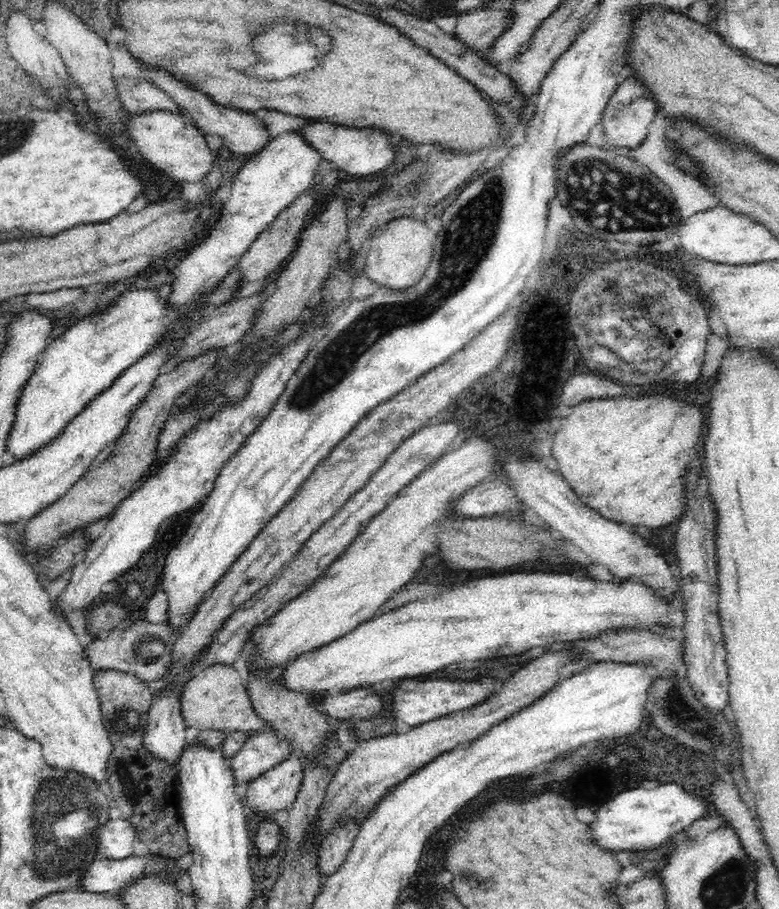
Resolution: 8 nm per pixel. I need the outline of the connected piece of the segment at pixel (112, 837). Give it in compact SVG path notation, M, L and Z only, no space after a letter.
M126 820L105 822L104 830L94 830L98 840L98 853L101 858L122 860L132 857L132 846L136 838L141 839L140 831L134 823Z

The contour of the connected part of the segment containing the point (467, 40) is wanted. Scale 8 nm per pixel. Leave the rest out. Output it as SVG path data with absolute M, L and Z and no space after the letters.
M474 9L458 13L455 34L469 49L481 50L494 44L494 40L510 26L512 9Z

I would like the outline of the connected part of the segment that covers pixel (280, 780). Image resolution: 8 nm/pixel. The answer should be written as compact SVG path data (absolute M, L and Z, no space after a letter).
M290 753L278 766L260 774L246 788L246 804L260 816L272 816L295 801L303 779L304 760Z

